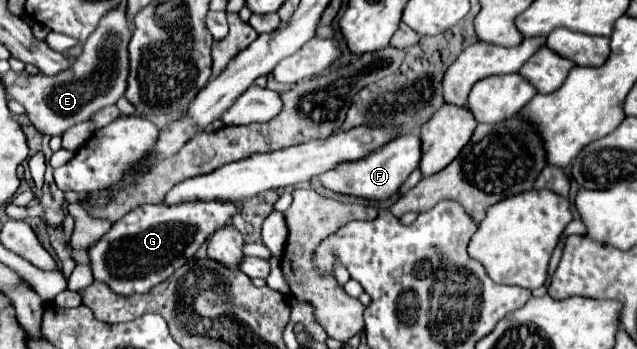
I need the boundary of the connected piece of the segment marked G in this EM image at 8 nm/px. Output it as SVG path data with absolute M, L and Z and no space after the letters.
M180 202L178 206L166 204L140 206L138 210L132 210L130 214L114 222L110 232L106 232L102 240L90 248L92 274L96 280L106 282L114 292L122 296L148 292L152 286L164 282L168 276L174 274L174 270L182 268L188 260L192 260L196 250L208 242L210 234L214 234L214 230L220 230L222 226L228 226L236 212L238 212L236 202Z

